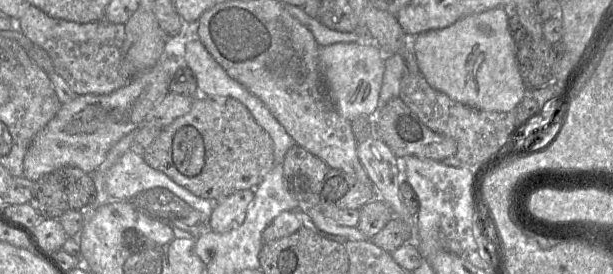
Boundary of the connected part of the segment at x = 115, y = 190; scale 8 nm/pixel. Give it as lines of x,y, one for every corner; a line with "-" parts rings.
129,150
127,151
107,172
106,177
105,177
105,185
106,189
108,192
108,195
111,199
113,200
120,200
120,201
127,201
131,197
135,196
137,193
150,189
150,188
155,188
155,187
161,187
169,190
171,193
179,197
181,200
186,202
189,206
192,208
196,209
197,211
201,212
206,220
206,225
207,225
207,220
212,214
215,202
209,199
204,199
197,197
193,195
191,192
189,192
187,189
179,186
176,184
174,181
172,181
168,176
166,176
164,173
157,171
150,166
148,166
141,154
140,150

